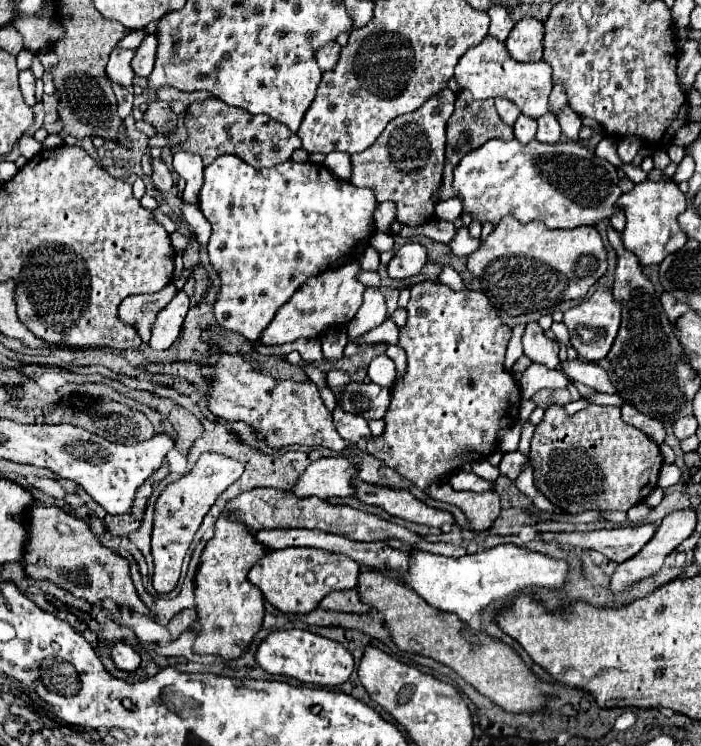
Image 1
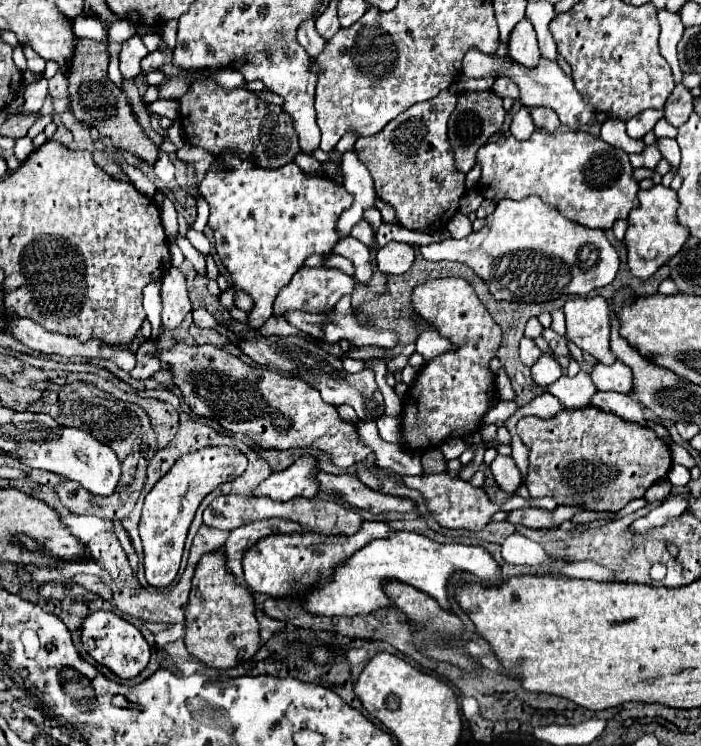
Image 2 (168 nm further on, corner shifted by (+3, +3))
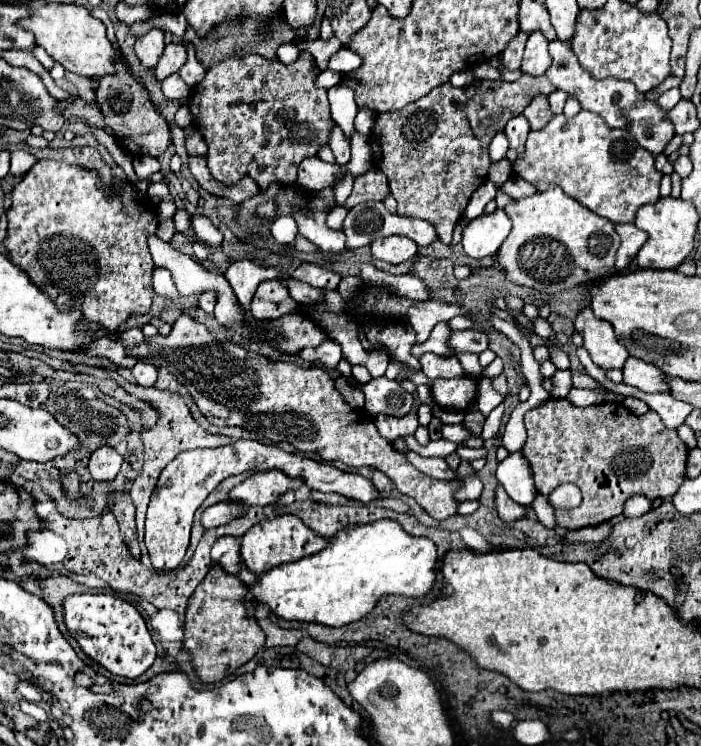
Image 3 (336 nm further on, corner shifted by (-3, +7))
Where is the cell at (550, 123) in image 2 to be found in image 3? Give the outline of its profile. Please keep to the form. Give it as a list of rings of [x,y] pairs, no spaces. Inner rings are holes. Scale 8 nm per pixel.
[[[556,90],[556,92],[552,92],[552,94],[548,96],[548,102],[550,102],[550,110],[552,110],[554,114],[562,114],[562,110],[564,110],[564,102],[566,102],[566,94],[564,94],[564,90]]]

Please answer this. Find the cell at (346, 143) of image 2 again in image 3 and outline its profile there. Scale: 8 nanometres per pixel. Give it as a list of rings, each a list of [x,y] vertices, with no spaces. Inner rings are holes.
[[[360,108],[358,116],[356,116],[356,130],[364,136],[370,136],[372,126],[374,126],[374,112],[366,110],[366,108]]]

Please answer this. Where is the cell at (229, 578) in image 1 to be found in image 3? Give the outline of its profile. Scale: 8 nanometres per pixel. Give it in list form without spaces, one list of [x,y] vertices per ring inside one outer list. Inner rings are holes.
[[[212,566],[188,600],[182,646],[190,652],[200,682],[220,682],[224,676],[244,666],[264,646],[266,636],[254,618],[256,606],[246,594],[248,588],[238,576],[226,574],[220,566]]]

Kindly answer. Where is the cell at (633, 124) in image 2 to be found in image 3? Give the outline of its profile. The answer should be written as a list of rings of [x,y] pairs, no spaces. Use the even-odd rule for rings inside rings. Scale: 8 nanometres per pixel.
[[[670,88],[668,92],[664,92],[664,94],[658,98],[658,104],[660,104],[662,108],[670,110],[670,108],[674,108],[680,100],[682,100],[682,96],[680,96],[680,88]]]

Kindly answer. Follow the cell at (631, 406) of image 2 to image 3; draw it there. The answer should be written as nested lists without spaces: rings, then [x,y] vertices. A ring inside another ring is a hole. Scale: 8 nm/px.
[[[572,372],[572,386],[574,388],[596,388],[596,380],[590,378],[588,374],[582,374],[582,372]]]

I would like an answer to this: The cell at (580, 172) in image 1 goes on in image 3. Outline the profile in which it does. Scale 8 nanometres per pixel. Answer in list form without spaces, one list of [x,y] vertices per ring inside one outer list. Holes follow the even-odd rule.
[[[580,110],[572,118],[556,114],[542,130],[530,132],[526,150],[512,164],[512,172],[532,182],[540,192],[550,184],[562,186],[574,200],[614,224],[634,222],[640,206],[660,198],[662,174],[654,168],[654,156],[628,130],[610,128],[588,110]]]

